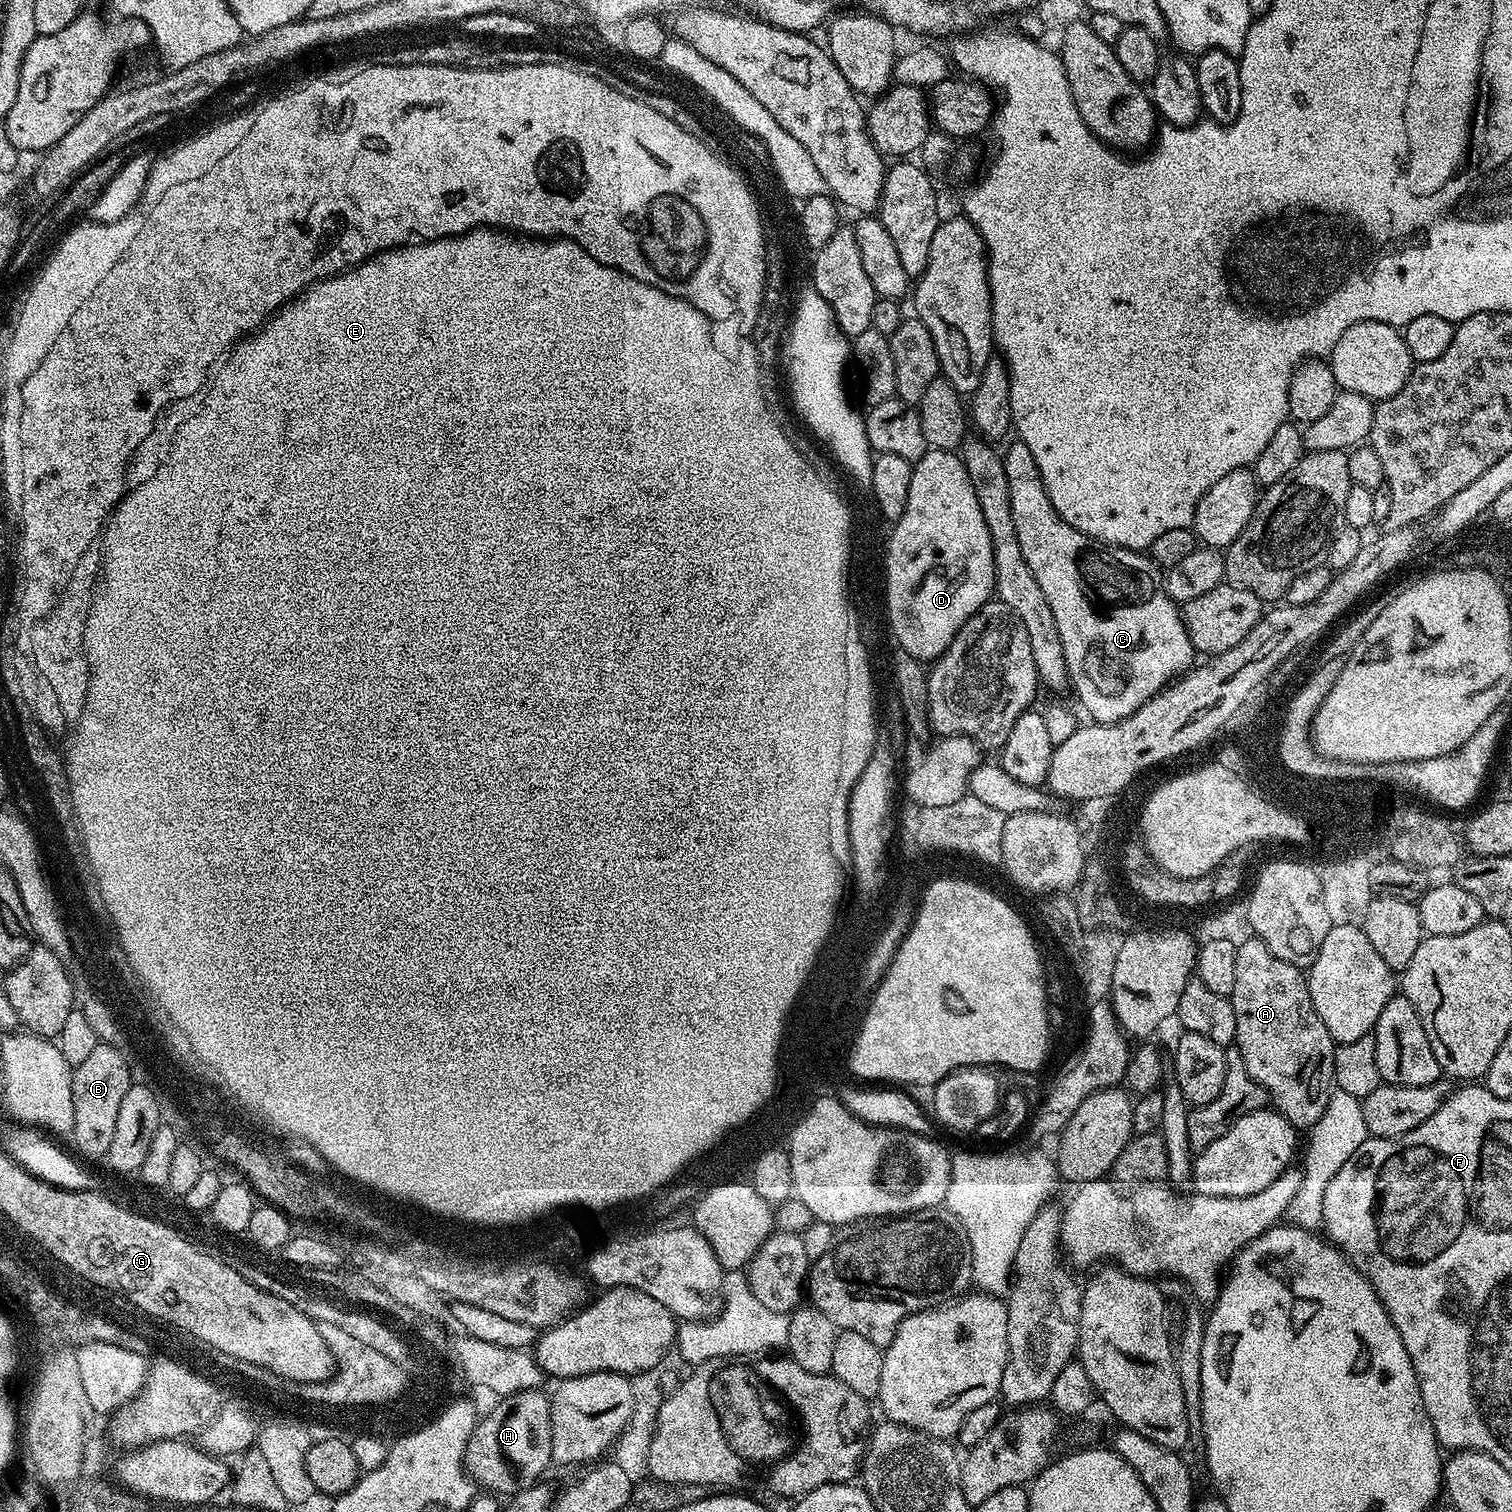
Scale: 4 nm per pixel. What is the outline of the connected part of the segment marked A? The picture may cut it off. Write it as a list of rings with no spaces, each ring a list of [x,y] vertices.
[[[1255,938],[1240,940],[1238,950],[1238,979],[1234,981],[1234,990],[1230,997],[1234,1006],[1234,1022],[1236,1023],[1235,1048],[1242,1054],[1242,1062],[1246,1062],[1246,1070],[1250,1070],[1250,1078],[1258,1082],[1268,1092],[1271,1107],[1285,1116],[1292,1127],[1297,1130],[1310,1130],[1322,1118],[1334,1091],[1334,1054],[1338,1047],[1330,1038],[1330,1030],[1322,1026],[1322,1018],[1314,1010],[1314,1002],[1310,1002],[1310,990],[1305,973],[1290,962],[1282,962],[1282,958],[1274,958],[1270,954],[1270,946]]]

